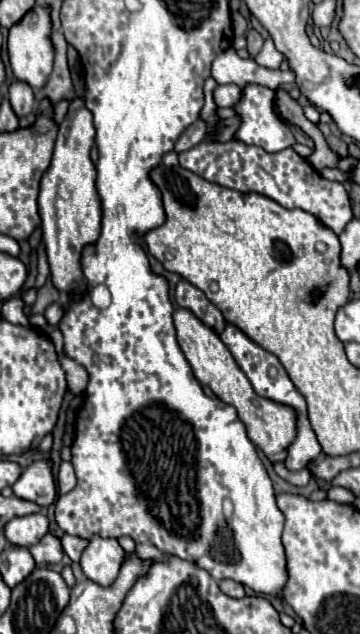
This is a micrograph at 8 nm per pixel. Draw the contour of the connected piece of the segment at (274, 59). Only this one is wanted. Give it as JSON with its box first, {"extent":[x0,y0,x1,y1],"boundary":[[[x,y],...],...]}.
{"extent":[255,37,283,69],"boundary":[[[271,37],[265,39],[265,45],[263,45],[263,49],[255,55],[255,61],[257,61],[261,67],[267,67],[267,69],[279,69],[279,65],[281,65],[283,61],[283,55],[275,49]]]}

